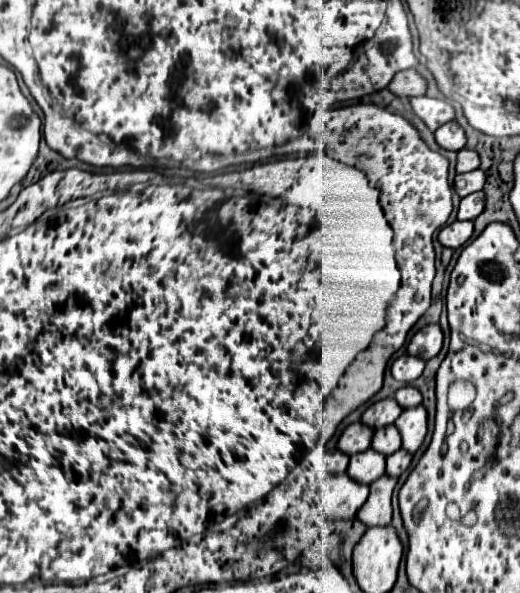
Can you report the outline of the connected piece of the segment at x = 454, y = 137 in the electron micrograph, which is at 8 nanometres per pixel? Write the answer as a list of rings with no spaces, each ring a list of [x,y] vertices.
[[[448,121],[442,127],[436,129],[436,141],[442,149],[450,149],[450,151],[460,151],[466,145],[466,135],[464,129],[456,123],[456,121]]]

